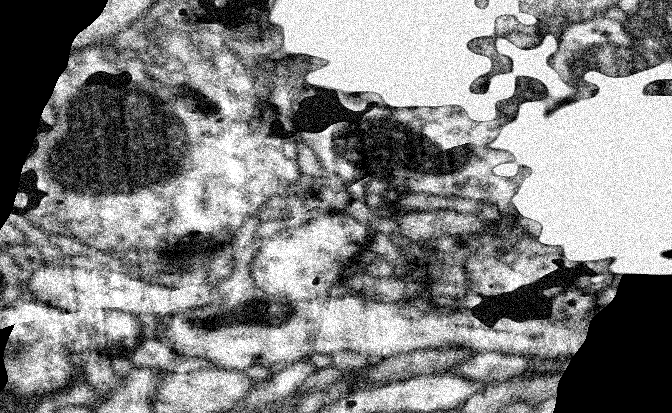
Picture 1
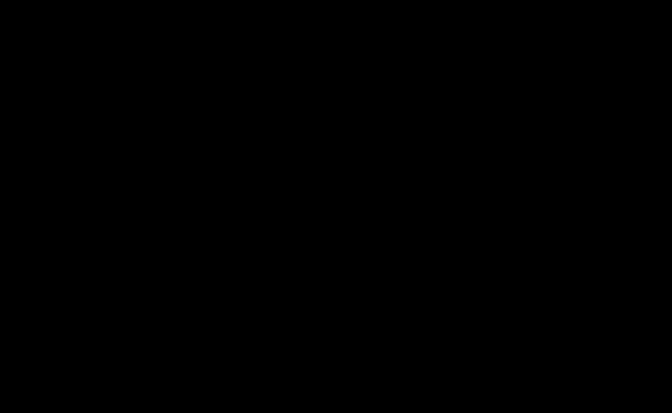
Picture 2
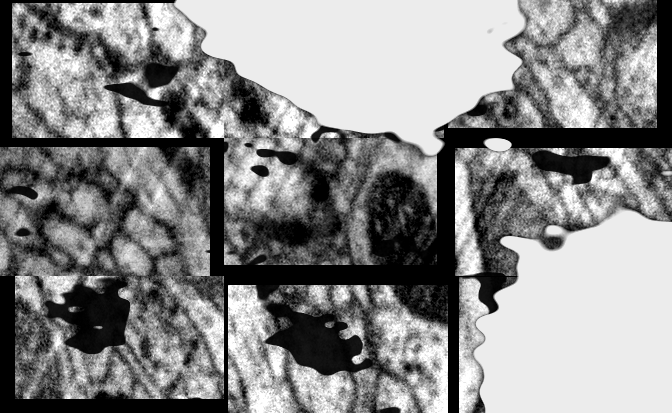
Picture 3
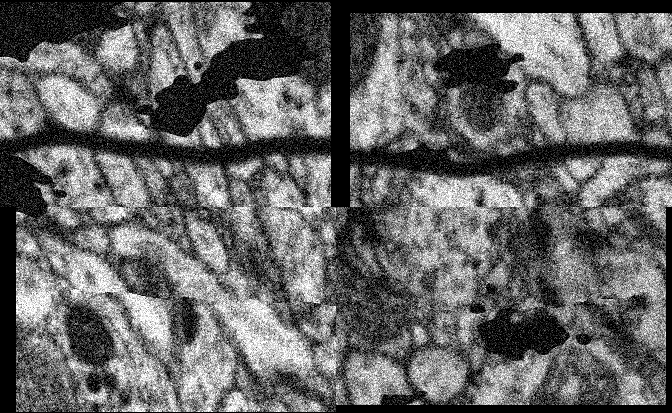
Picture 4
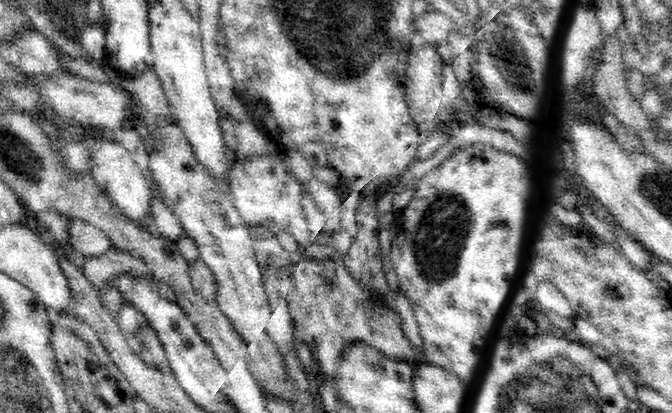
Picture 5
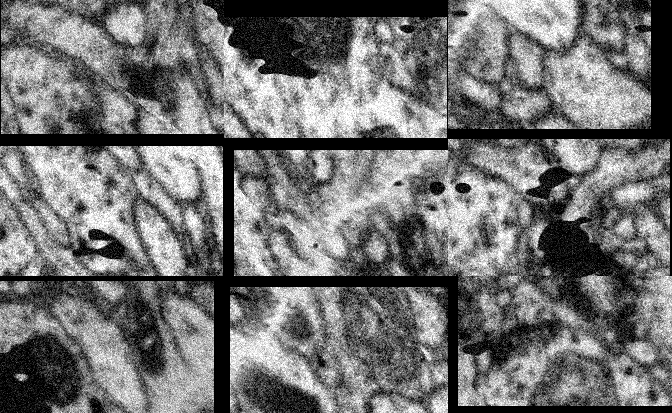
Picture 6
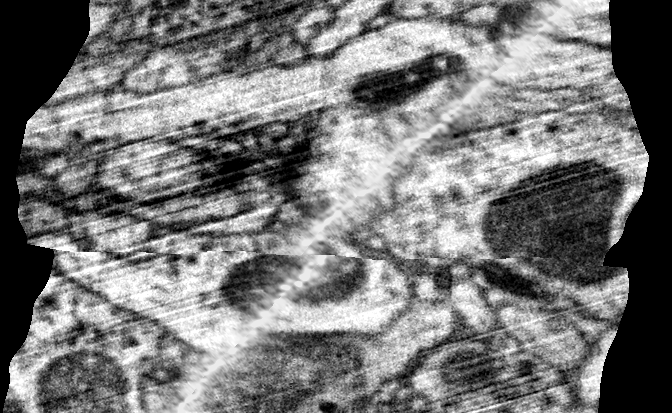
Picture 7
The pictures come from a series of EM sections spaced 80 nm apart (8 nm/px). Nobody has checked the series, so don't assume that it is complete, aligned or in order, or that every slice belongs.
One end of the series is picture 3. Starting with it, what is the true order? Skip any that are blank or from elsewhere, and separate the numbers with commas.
3, 7, 1, 5, 4, 6

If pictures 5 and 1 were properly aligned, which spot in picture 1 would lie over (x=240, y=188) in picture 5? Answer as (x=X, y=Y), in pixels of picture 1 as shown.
(x=277, y=285)

